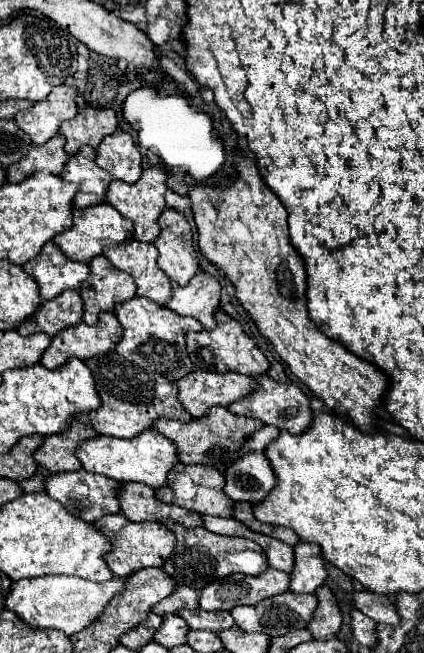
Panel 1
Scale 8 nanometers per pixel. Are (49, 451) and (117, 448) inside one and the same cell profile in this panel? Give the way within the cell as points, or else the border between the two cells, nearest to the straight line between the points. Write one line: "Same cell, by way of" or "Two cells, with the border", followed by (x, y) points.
Two cells, with the border (84, 468), (81, 460), (77, 457), (78, 446), (85, 444), (85, 441), (98, 437), (98, 434)

